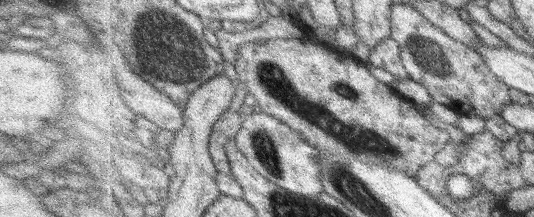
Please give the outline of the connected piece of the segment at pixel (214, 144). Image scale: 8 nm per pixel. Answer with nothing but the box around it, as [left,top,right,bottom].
[209,108,245,174]

